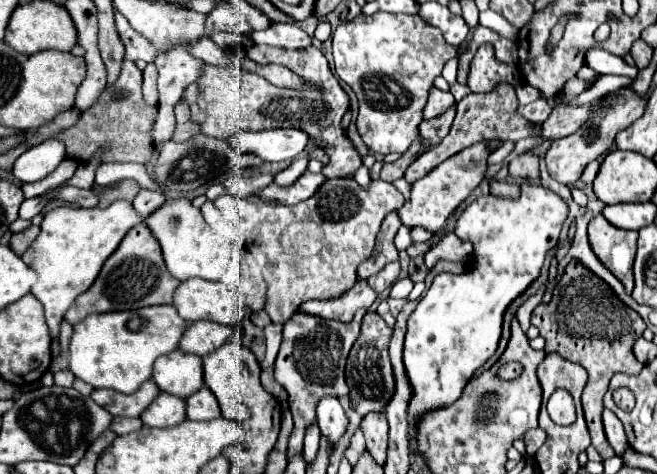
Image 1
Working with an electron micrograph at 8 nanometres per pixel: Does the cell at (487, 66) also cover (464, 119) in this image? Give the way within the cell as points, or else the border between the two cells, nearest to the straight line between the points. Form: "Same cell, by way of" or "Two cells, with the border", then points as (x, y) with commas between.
Two cells, with the border (472, 93), (486, 94), (492, 92), (497, 86), (499, 86), (500, 83), (511, 83), (512, 85), (514, 85)

